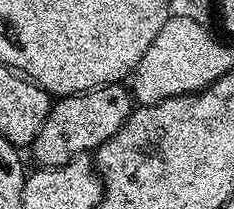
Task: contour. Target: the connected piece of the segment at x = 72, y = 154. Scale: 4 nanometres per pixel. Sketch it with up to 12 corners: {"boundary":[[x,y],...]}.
{"boundary":[[122,83],[61,96],[34,139],[39,168],[97,152],[124,125]]}

